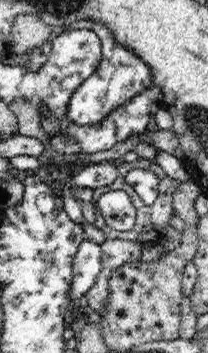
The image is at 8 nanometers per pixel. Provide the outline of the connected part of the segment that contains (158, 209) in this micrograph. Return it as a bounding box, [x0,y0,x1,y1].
[91,158,179,243]

